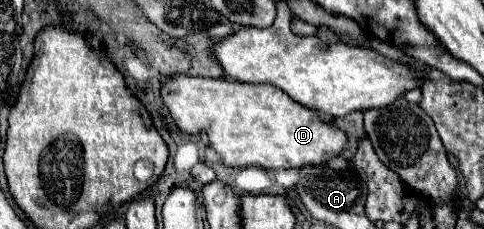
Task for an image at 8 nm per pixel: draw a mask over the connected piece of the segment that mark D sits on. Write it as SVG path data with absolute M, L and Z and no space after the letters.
M175 75L163 83L163 101L171 111L177 127L187 135L207 133L209 147L213 147L227 167L263 167L263 169L291 169L305 165L325 165L329 159L341 155L347 149L349 135L337 125L325 121L317 111L307 109L293 101L287 93L267 83L241 83L211 77Z

